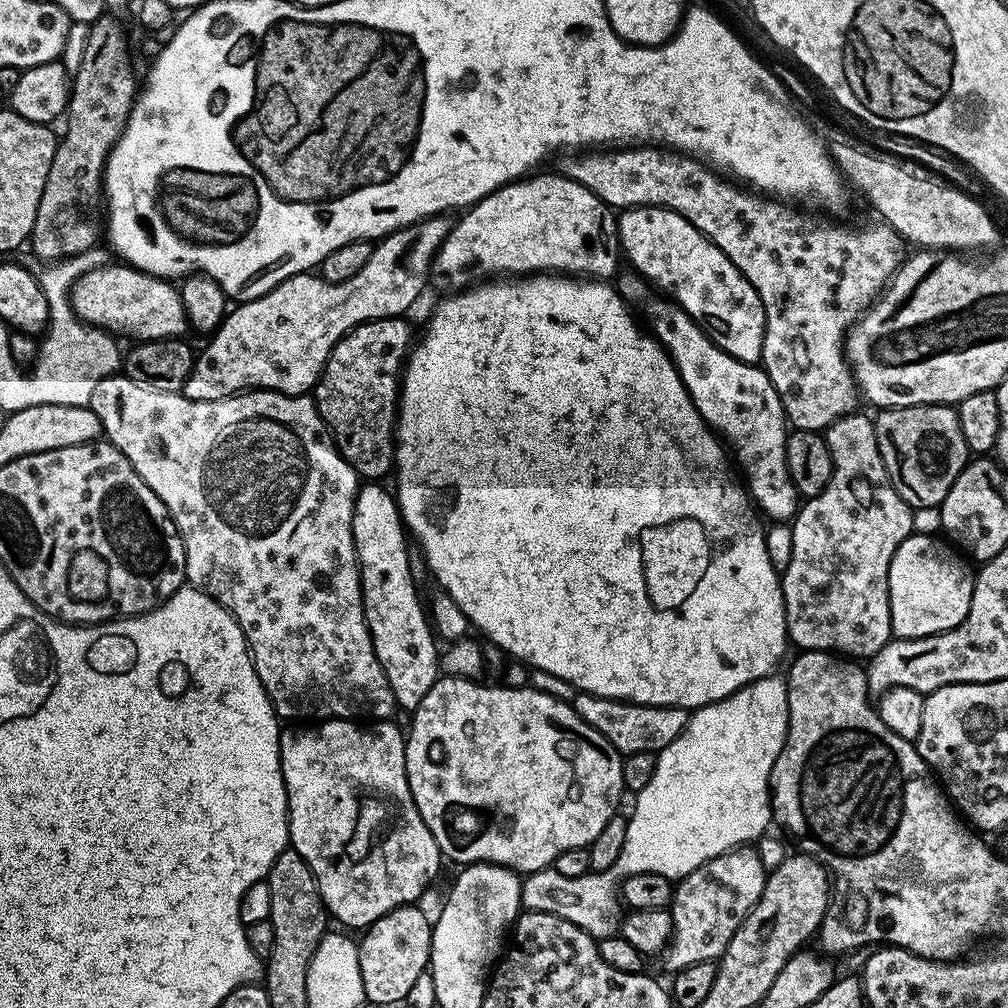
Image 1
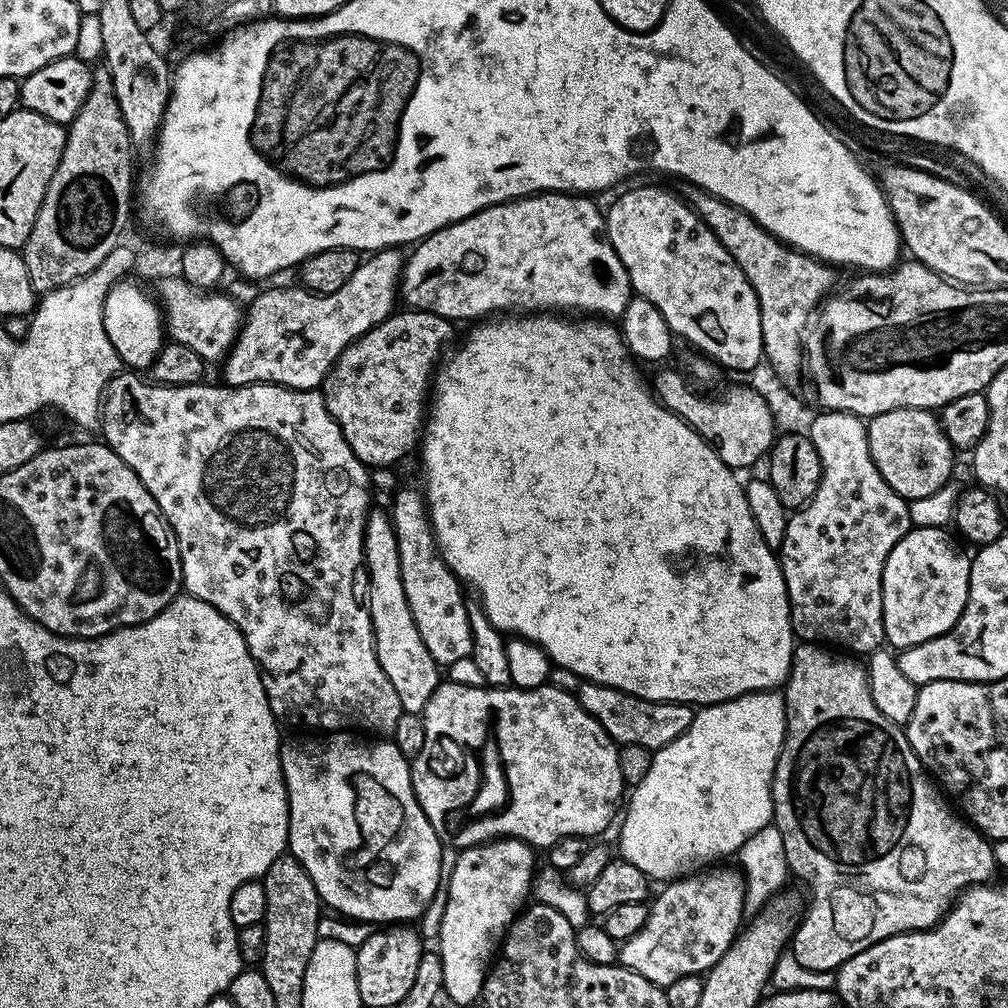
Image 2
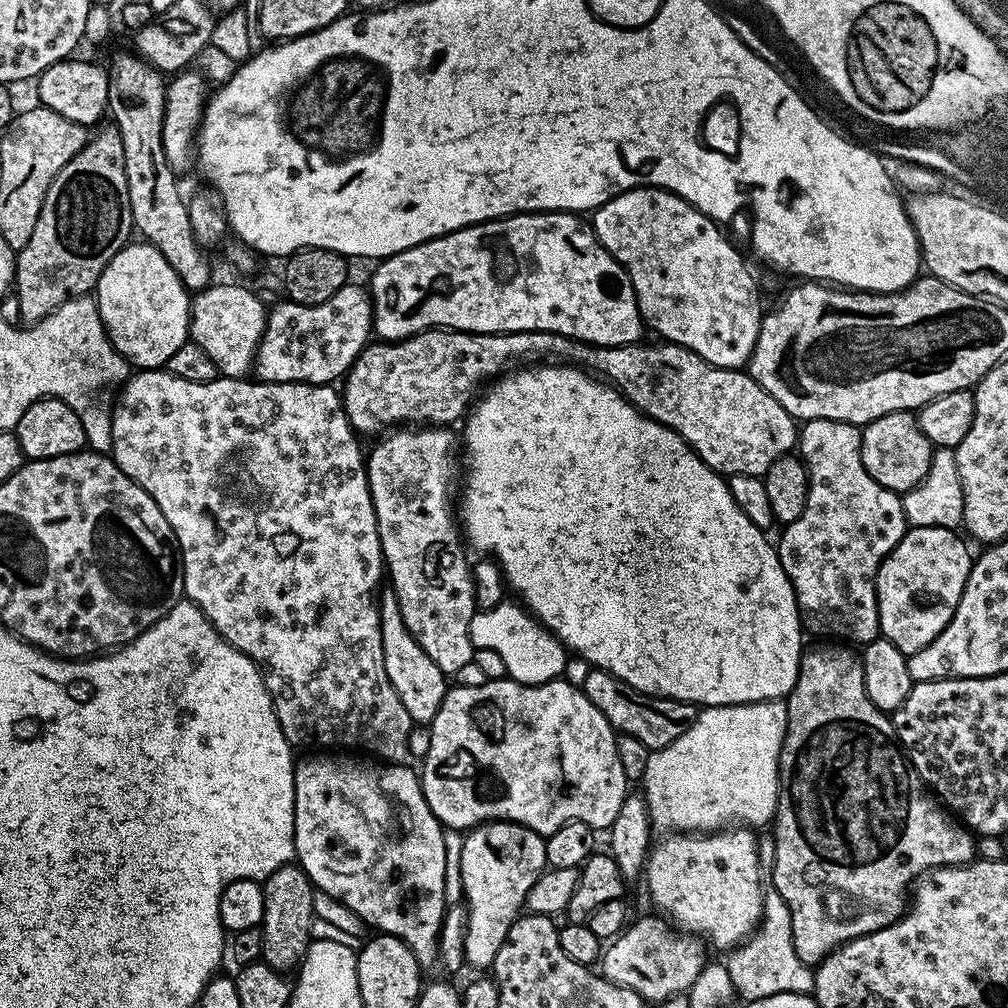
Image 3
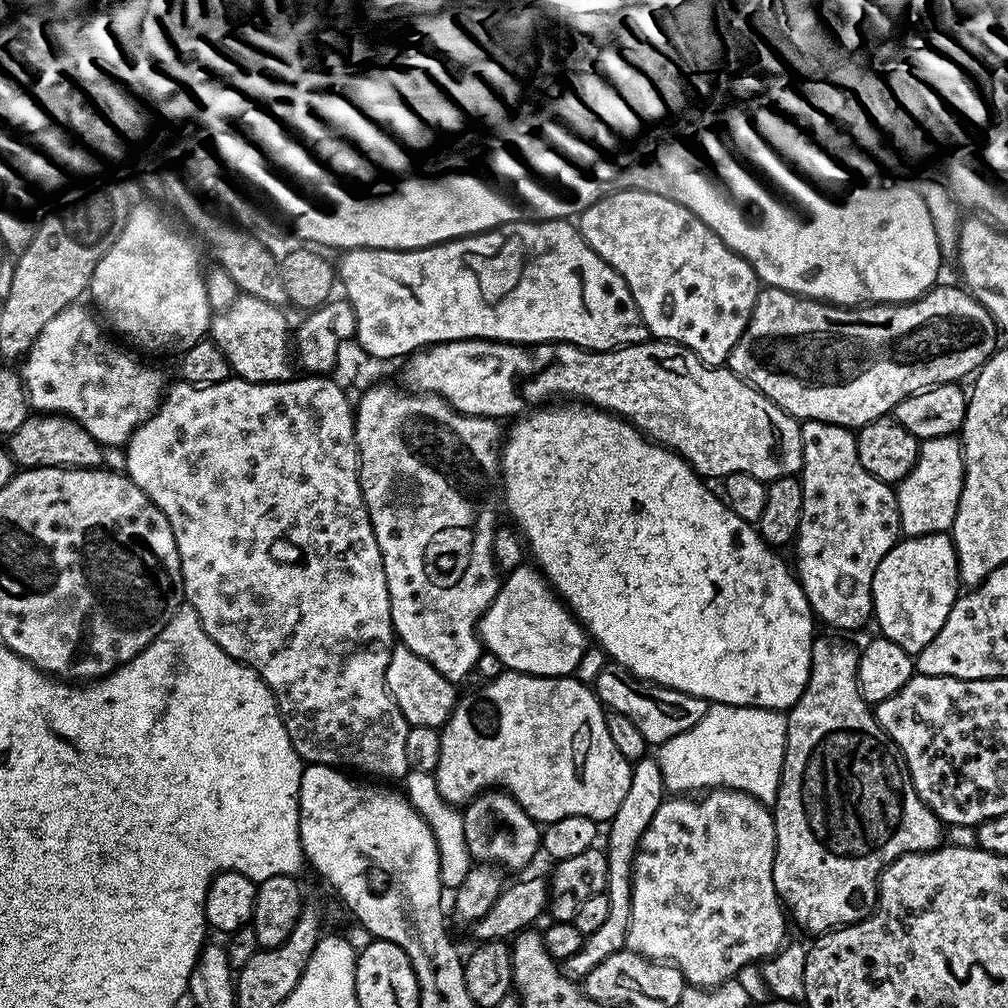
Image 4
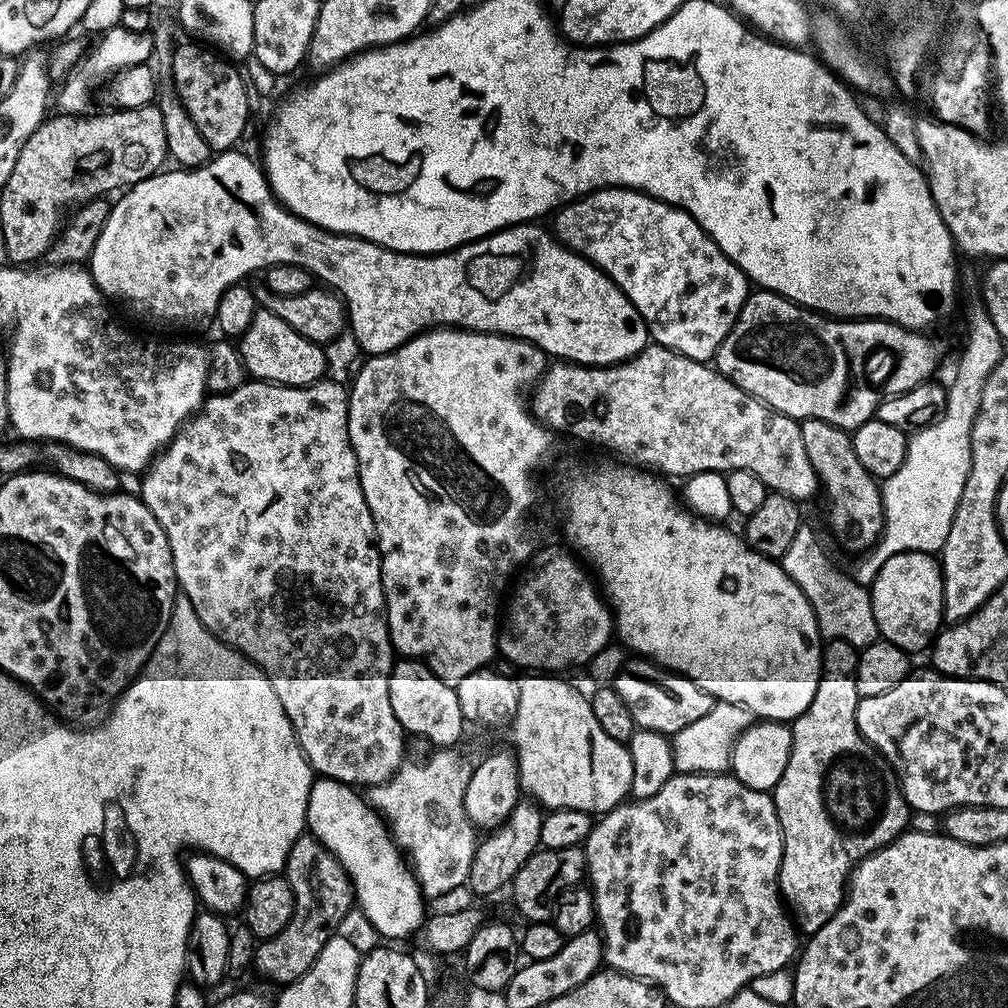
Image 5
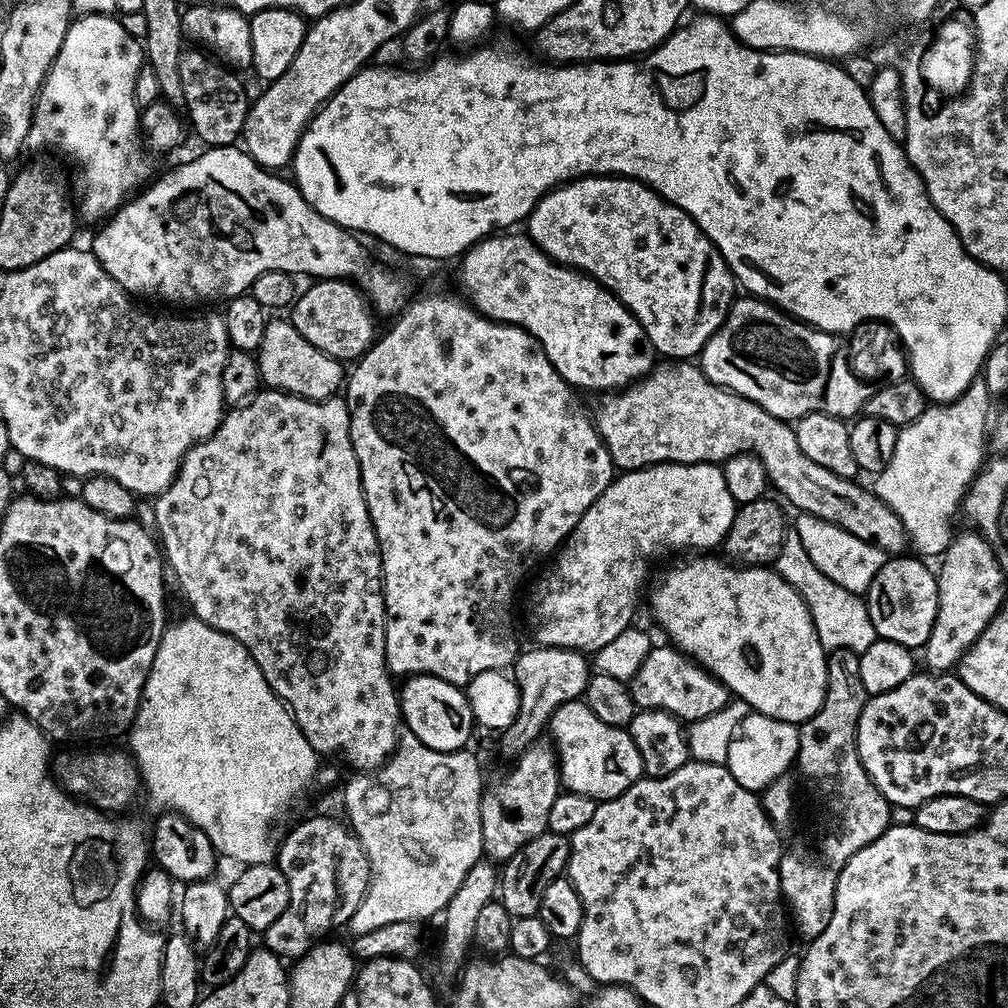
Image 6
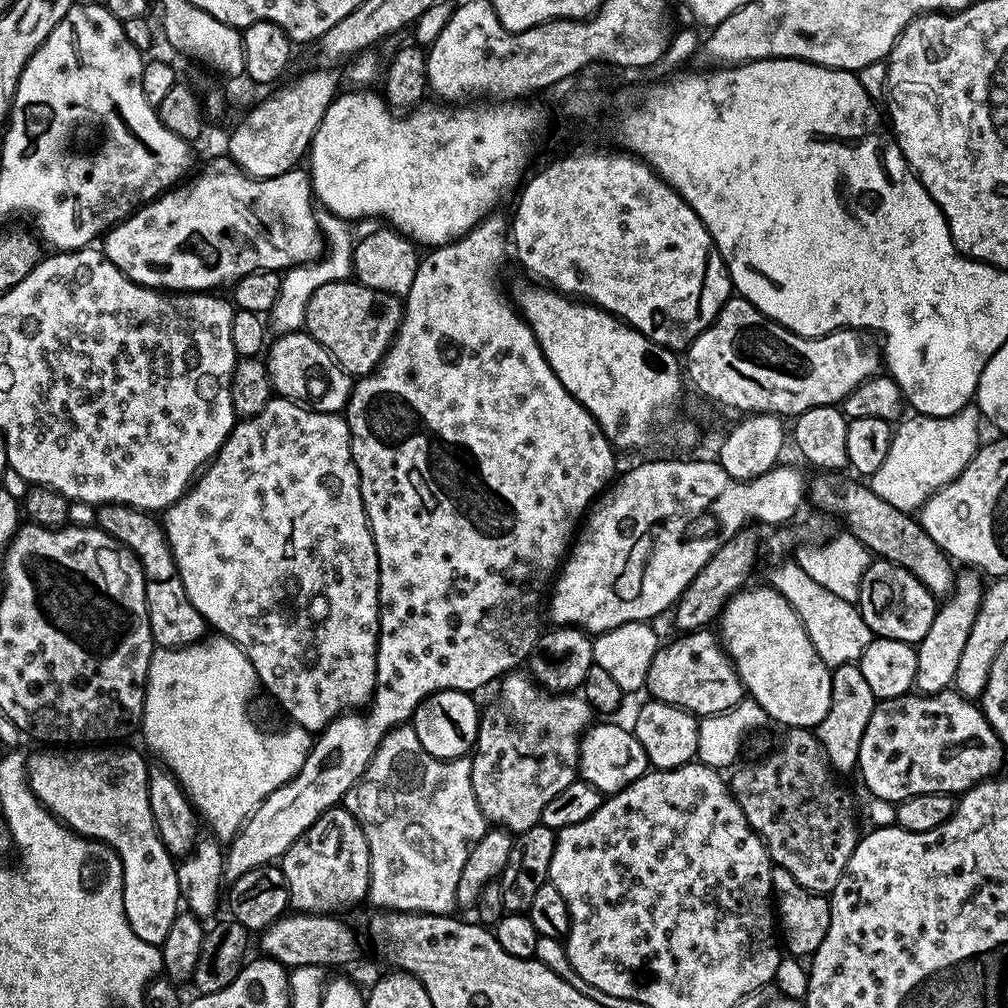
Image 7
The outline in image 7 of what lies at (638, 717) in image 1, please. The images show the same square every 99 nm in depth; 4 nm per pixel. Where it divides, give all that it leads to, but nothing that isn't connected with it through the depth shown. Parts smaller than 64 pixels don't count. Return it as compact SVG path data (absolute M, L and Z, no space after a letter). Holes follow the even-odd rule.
M715 631L685 632L677 637L669 644L668 641L661 643L654 654L654 662L650 662L644 688L651 699L677 704L697 718L722 714L745 699L744 684Z

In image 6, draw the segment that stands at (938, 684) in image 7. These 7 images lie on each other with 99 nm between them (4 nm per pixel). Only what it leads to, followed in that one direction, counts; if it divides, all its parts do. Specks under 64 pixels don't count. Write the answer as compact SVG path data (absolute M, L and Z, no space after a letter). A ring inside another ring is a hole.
M979 531L964 532L953 535L950 546L939 561L940 568L936 572L936 589L938 590L938 614L934 618L934 626L930 630L930 638L924 643L922 655L929 669L937 674L947 673L959 665L960 659L966 655L968 648L986 630L986 626L995 618L1001 604L1005 603L1004 580L1006 573L998 562L990 542L981 536Z

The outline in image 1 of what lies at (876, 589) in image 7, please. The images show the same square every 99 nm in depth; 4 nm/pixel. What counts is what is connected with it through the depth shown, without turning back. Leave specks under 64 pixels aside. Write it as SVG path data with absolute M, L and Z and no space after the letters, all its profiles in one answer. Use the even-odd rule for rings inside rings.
M935 535L908 536L890 562L888 589L893 637L920 640L923 636L937 636L961 624L970 610L973 569L968 569L969 561L959 551L953 550L943 539L936 539L940 538Z

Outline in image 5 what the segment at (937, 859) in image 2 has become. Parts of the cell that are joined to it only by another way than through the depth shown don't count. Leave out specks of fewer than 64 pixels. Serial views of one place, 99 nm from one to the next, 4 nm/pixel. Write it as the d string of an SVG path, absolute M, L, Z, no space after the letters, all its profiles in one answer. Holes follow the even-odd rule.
M829 640L823 645L822 671L820 681L818 682L818 690L814 694L814 702L810 702L810 706L806 706L806 710L797 720L791 721L790 727L792 729L793 746L789 761L786 763L786 770L783 771L782 778L778 780L776 787L770 792L774 806L778 810L778 822L782 826L782 838L784 839L784 845L782 846L782 866L780 867L780 894L785 905L790 909L799 931L804 934L811 934L822 930L822 926L826 926L826 922L830 922L832 915L844 903L852 869L861 860L865 860L870 853L878 851L879 848L885 848L887 844L897 840L909 827L910 807L903 796L903 790L900 786L897 773L893 771L888 761L869 744L868 739L858 730L856 711L858 710L860 695L856 689L857 655L858 648L851 645L848 641Z

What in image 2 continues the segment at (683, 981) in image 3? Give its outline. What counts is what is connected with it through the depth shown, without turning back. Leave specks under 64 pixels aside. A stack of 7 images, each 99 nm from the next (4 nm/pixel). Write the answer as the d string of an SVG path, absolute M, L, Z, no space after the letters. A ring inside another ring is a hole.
M718 868L710 872L700 872L697 876L685 875L665 883L668 885L657 894L656 901L655 896L651 901L642 930L638 930L638 934L619 945L619 963L632 972L642 974L642 978L648 979L651 984L661 986L667 986L683 976L700 976L707 973L708 969L714 967L722 958L722 954L726 954L726 950L741 931L742 921L745 919L745 880L743 875L733 868Z

